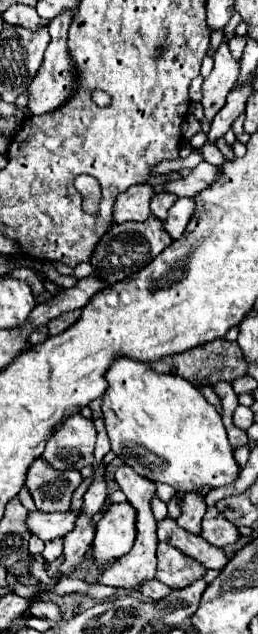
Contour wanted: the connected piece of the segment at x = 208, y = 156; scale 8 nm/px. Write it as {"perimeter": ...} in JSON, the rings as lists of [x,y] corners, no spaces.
{"perimeter":[[[203,144],[201,148],[197,148],[197,152],[201,152],[203,154],[205,161],[209,162],[209,164],[215,164],[215,166],[221,166],[223,164],[223,154],[219,152],[219,148],[215,146],[215,144]]]}

